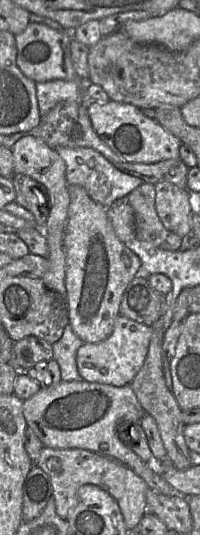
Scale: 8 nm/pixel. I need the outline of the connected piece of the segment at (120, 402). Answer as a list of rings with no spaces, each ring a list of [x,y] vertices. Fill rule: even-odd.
[[[61,380],[56,386],[40,389],[25,400],[22,410],[27,428],[35,433],[45,447],[79,448],[99,453],[131,468],[155,492],[165,496],[181,495],[119,437],[120,423],[137,424],[146,414],[130,385],[115,387],[85,380],[69,382]]]

